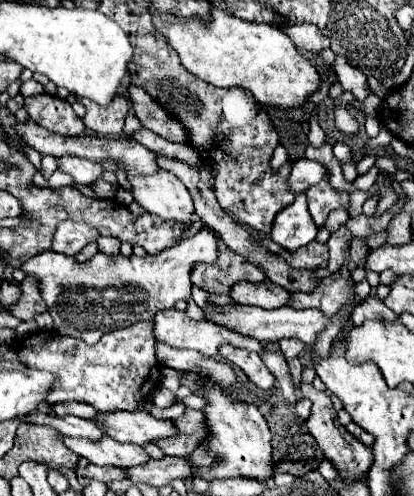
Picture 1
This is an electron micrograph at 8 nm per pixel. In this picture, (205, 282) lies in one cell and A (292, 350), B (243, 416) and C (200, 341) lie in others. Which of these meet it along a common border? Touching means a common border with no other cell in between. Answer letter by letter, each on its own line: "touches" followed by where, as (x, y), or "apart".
A: apart
B: apart
C: apart

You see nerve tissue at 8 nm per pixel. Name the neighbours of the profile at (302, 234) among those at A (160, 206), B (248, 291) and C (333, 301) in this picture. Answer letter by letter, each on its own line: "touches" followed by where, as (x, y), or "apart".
A: apart
B: apart
C: apart

